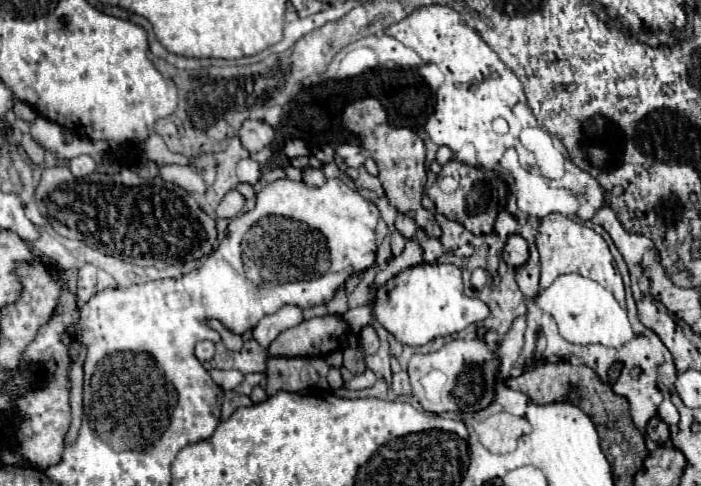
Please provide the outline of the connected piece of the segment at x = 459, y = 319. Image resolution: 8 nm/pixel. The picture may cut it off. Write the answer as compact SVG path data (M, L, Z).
M419 263L395 275L377 291L377 321L403 345L425 345L435 337L463 331L487 315L489 309L483 301L463 295L461 271L455 265Z

